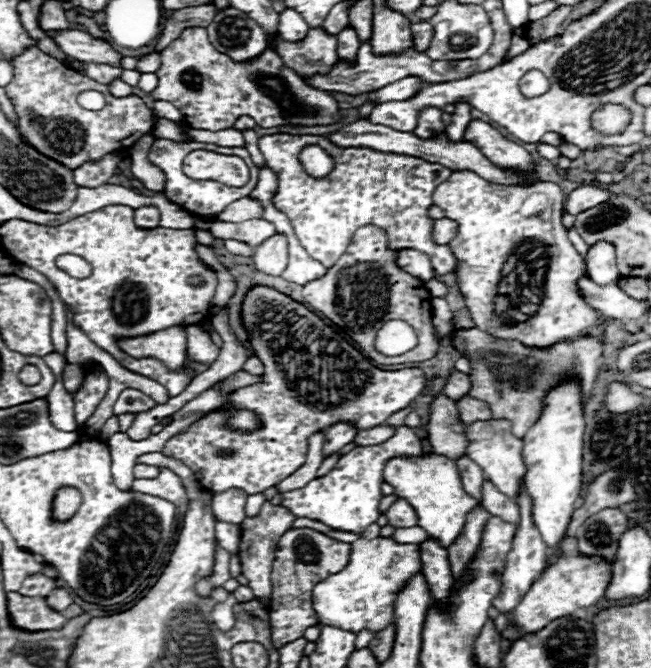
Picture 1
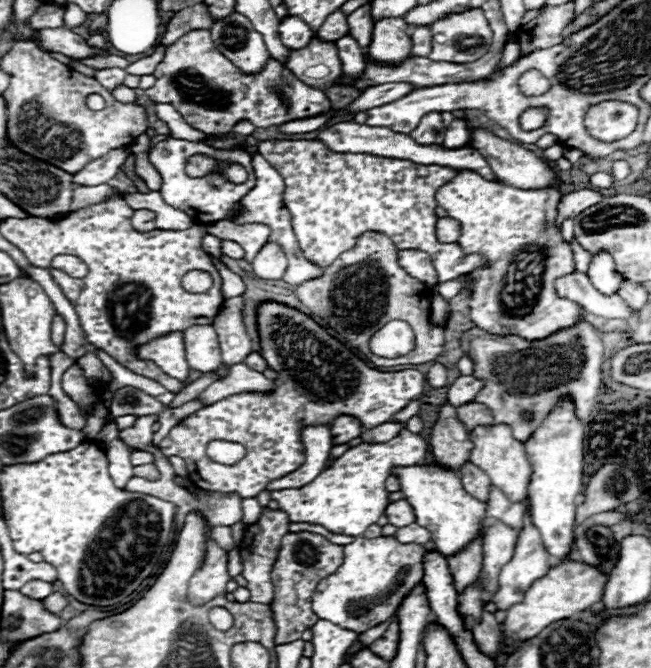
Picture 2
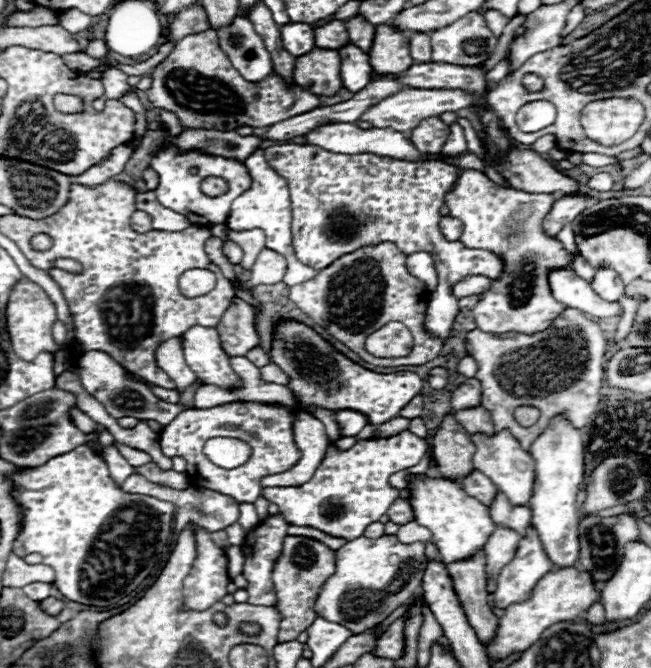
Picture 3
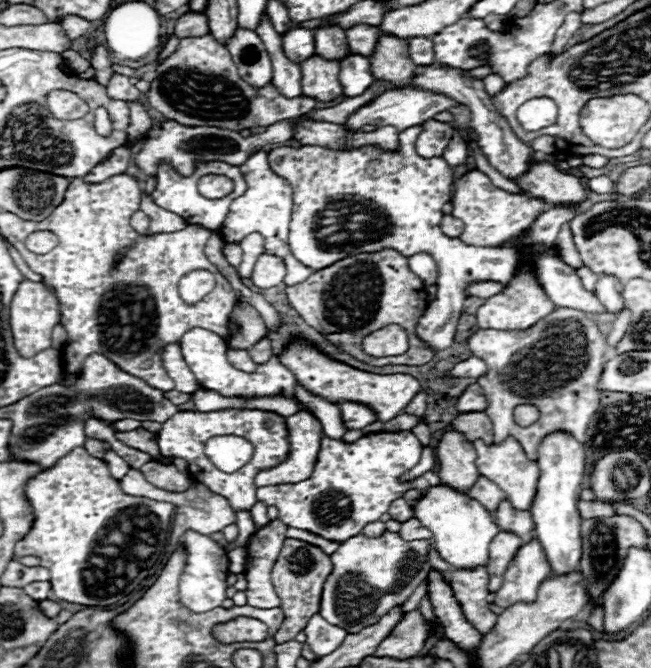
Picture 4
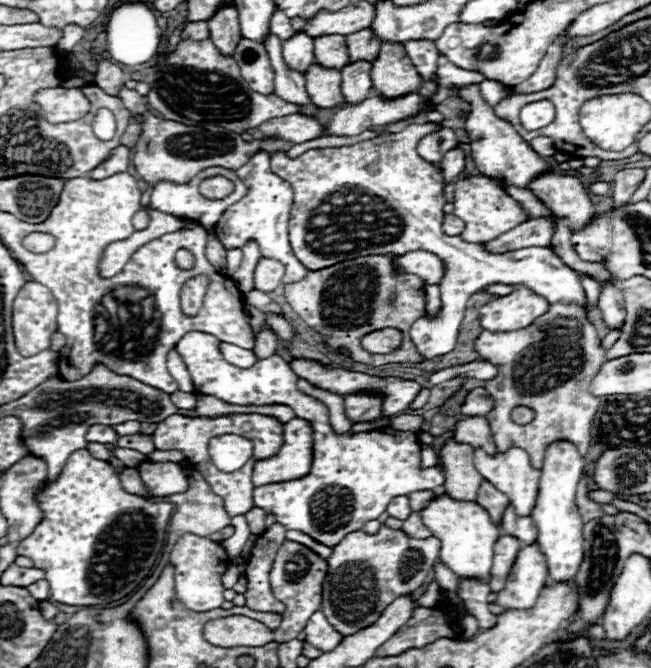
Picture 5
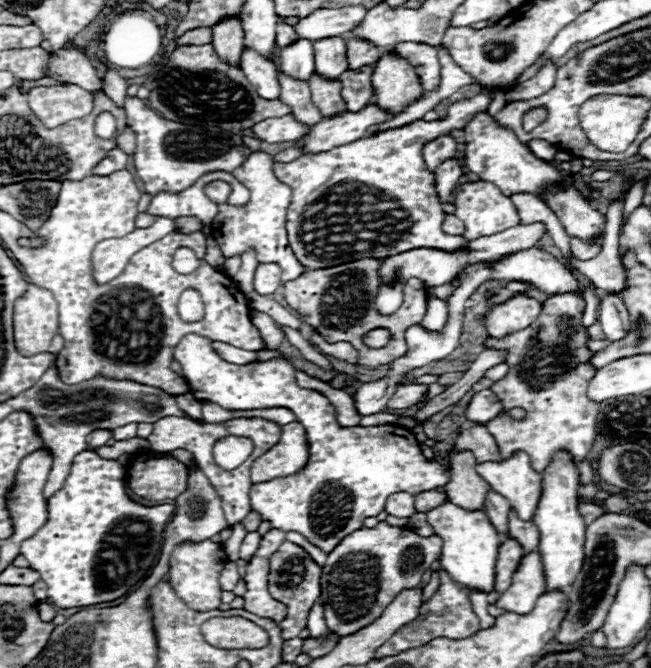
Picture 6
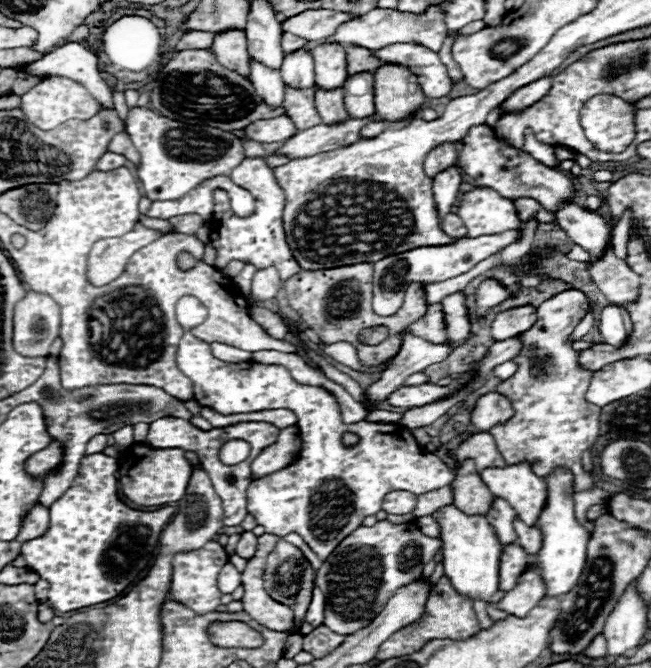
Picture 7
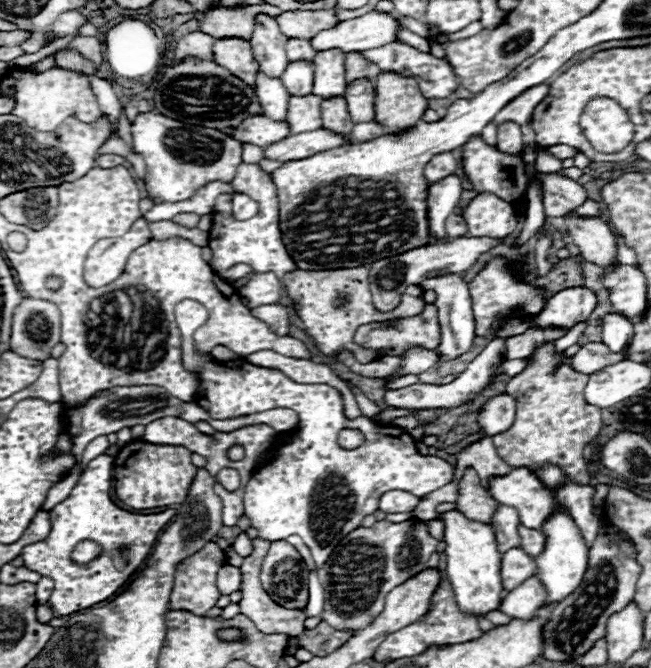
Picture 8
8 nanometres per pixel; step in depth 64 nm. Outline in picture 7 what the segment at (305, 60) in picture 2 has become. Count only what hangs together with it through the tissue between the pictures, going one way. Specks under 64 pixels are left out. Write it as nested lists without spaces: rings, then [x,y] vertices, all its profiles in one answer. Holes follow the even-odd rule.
[[[316,90],[316,108],[324,124],[338,124],[348,118],[342,90],[332,90],[332,92]]]

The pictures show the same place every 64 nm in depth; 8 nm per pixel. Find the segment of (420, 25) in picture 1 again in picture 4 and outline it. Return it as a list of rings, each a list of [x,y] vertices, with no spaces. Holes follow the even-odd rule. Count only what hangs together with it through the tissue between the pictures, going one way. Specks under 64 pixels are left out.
[[[410,38],[408,52],[418,68],[426,68],[434,64],[434,44],[430,38]]]

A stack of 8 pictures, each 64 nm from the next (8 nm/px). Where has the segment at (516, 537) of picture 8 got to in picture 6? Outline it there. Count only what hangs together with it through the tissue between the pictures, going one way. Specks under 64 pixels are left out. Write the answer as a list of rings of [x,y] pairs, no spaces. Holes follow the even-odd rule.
[[[490,490],[486,496],[484,512],[486,512],[488,520],[492,522],[492,526],[498,530],[498,534],[504,538],[510,538],[510,534],[508,534],[508,514],[512,512],[510,502],[506,502],[506,498],[502,498],[500,494]]]

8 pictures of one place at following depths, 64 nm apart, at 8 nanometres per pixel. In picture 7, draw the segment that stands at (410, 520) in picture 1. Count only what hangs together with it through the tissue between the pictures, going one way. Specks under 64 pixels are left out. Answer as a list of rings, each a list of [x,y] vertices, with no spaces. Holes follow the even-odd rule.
[[[402,490],[386,494],[386,498],[382,502],[382,510],[388,512],[388,514],[408,514],[414,508],[416,508],[416,496],[414,494],[406,494]]]

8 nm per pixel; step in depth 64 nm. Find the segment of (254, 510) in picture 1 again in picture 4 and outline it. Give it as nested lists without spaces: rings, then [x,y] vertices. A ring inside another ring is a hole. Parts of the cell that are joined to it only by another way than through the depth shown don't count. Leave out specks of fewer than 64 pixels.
[[[242,510],[242,512],[236,514],[236,526],[238,526],[238,536],[236,536],[234,542],[226,544],[226,550],[234,550],[234,548],[240,548],[240,546],[246,546],[250,536],[256,532],[248,510]]]

